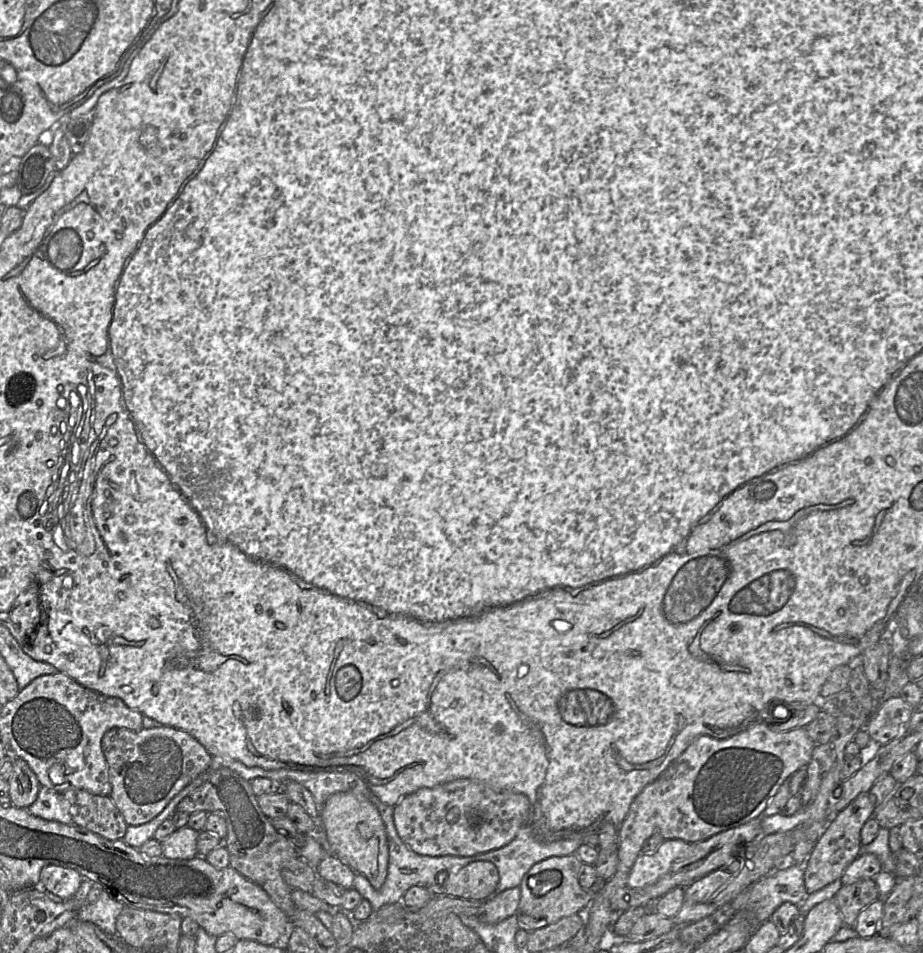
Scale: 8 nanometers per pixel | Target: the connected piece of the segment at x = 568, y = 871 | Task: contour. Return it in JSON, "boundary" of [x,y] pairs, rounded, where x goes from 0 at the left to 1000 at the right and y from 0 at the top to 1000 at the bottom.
{"boundary":[[[623,896],[608,899],[596,899],[579,907],[566,921],[561,957],[581,965],[590,964],[598,970],[608,963],[625,959],[636,953],[640,936],[632,933],[626,918],[632,905]]]}

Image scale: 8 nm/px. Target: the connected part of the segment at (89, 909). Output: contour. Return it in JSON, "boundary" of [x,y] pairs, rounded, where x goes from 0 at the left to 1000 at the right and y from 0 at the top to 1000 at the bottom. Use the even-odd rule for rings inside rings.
{"boundary":[[[113,934],[104,946],[86,954],[81,965],[101,969],[116,981],[127,982],[126,965],[135,953],[134,948]]]}

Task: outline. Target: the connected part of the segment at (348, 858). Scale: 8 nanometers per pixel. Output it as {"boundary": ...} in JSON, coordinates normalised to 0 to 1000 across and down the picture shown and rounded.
{"boundary":[[[366,831],[353,839],[348,859],[361,897],[387,917],[395,919],[405,933],[412,933],[419,919],[421,886],[408,847],[382,832]]]}

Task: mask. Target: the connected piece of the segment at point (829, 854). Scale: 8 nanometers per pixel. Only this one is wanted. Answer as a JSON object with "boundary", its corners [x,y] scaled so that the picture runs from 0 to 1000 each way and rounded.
{"boundary":[[[936,831],[908,852],[885,881],[876,900],[871,907],[871,928],[874,939],[910,922],[918,909],[932,897],[933,870],[936,864],[946,857],[947,848],[948,845],[944,839],[941,831]]]}

